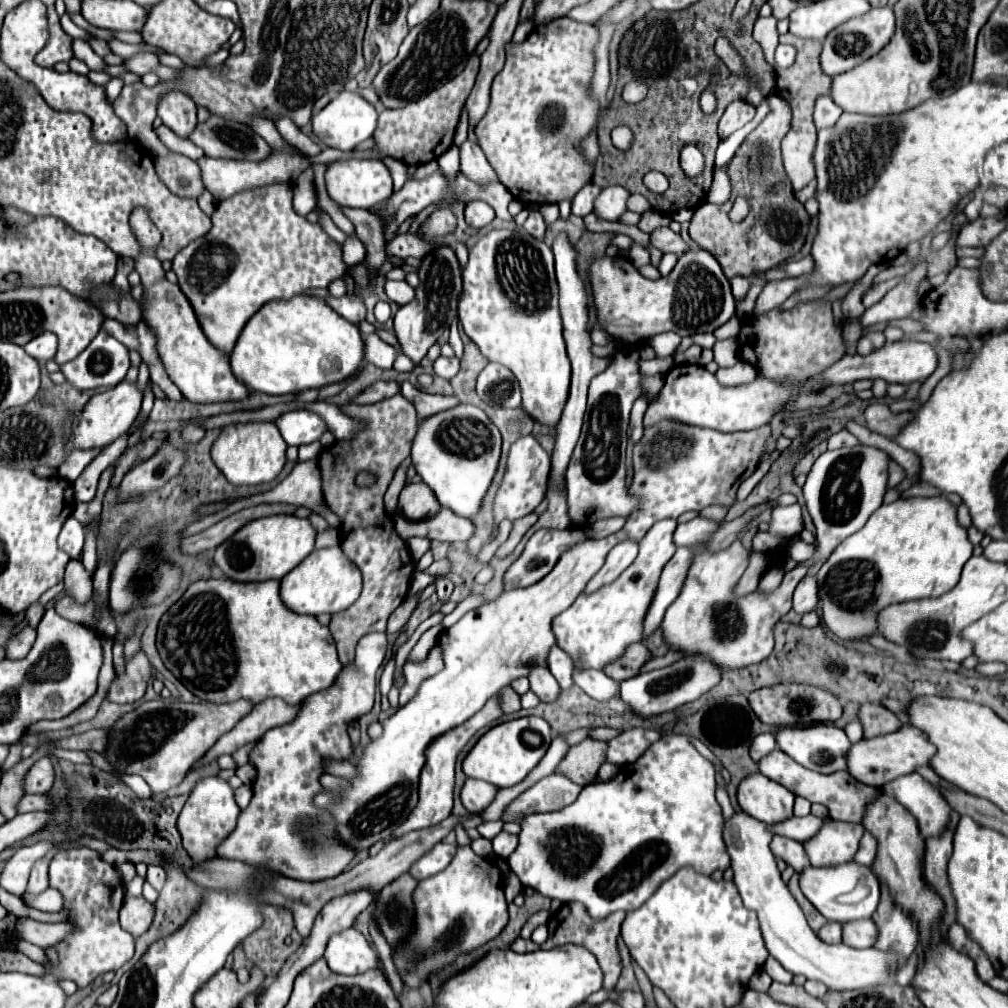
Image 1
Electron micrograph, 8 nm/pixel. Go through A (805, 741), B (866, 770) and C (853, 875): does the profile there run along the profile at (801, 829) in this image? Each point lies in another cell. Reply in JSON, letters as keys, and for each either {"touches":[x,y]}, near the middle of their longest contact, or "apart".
{"A":"apart","B":"apart","C":"apart"}

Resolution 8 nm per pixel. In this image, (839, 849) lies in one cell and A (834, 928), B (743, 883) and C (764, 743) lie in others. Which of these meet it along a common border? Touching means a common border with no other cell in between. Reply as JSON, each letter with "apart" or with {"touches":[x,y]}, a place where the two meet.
{"A":"apart","B":"apart","C":"apart"}

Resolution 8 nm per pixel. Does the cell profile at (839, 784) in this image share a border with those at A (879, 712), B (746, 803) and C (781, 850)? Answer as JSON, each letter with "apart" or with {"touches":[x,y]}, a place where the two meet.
{"A":"apart","B":{"touches":[778,783]},"C":"apart"}

